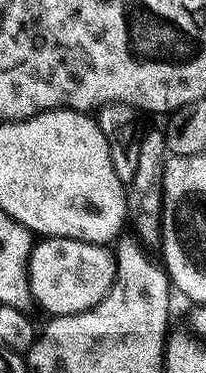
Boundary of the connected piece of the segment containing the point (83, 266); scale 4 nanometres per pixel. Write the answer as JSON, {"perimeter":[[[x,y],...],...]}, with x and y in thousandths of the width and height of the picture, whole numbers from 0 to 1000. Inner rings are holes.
{"perimeter":[[[233,635],[189,643],[146,676],[146,777],[180,826],[228,828],[228,842],[306,850],[403,839],[466,823],[524,791],[573,740],[573,702],[515,657],[451,657],[422,646],[354,646],[325,635]]]}

